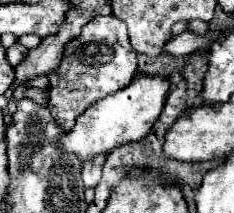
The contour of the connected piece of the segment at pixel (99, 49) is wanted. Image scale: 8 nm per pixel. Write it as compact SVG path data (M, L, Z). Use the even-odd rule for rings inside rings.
M100 16L98 20L90 20L84 28L82 34L94 34L94 42L82 44L78 38L72 40L66 46L66 64L62 70L48 74L50 78L50 88L48 88L48 108L54 116L54 120L70 132L74 126L74 120L86 112L96 100L114 94L116 90L128 86L136 74L136 52L130 48L128 40L128 30L122 20L116 16Z

